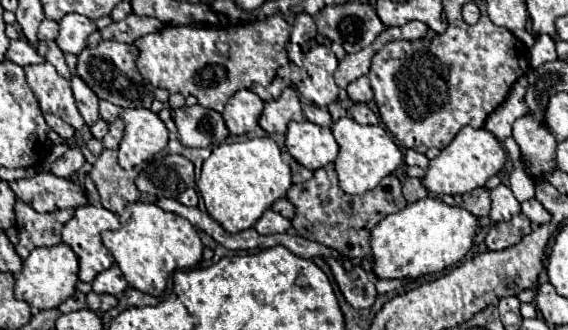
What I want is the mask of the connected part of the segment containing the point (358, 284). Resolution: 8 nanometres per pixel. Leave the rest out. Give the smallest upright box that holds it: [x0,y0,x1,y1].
[324,257,376,309]

